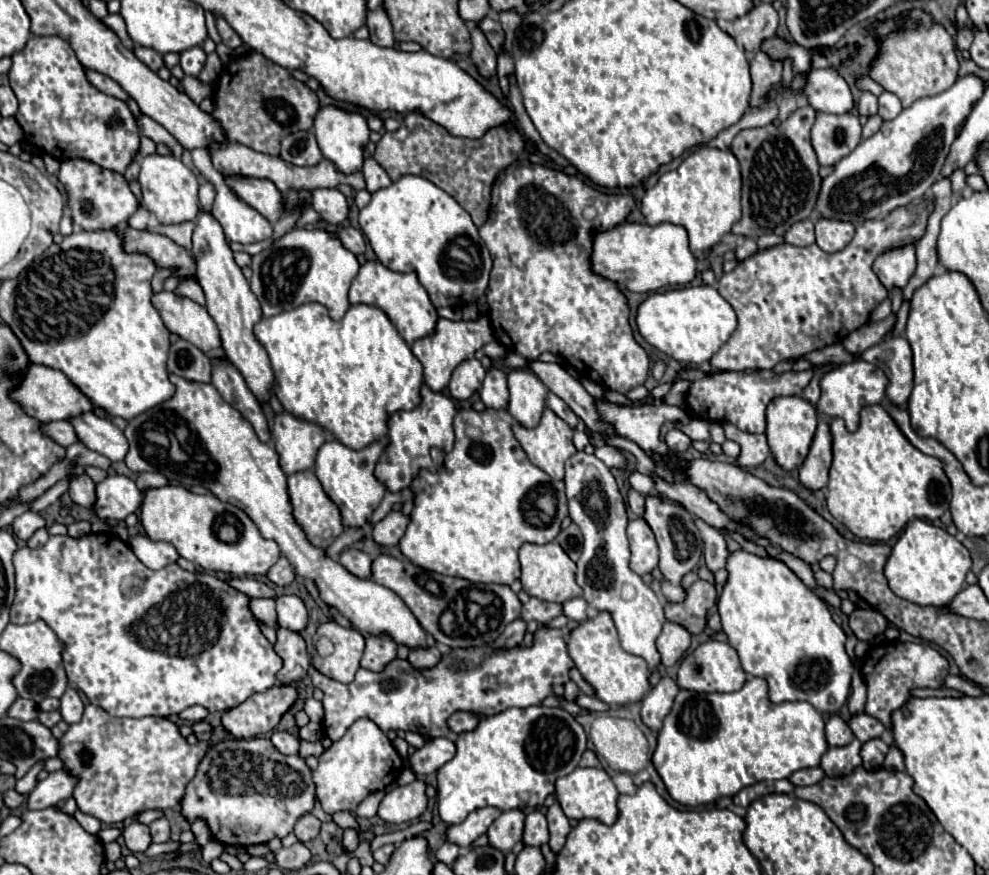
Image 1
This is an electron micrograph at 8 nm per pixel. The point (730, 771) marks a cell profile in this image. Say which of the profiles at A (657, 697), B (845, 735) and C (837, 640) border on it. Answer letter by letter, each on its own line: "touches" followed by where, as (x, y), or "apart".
A: touches (669, 710)
B: touches (825, 734)
C: touches (790, 701)

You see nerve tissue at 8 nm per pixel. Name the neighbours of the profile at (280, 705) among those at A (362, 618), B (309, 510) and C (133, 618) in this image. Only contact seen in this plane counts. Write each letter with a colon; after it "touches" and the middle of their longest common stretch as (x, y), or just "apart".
A: apart
B: apart
C: touches (250, 695)

